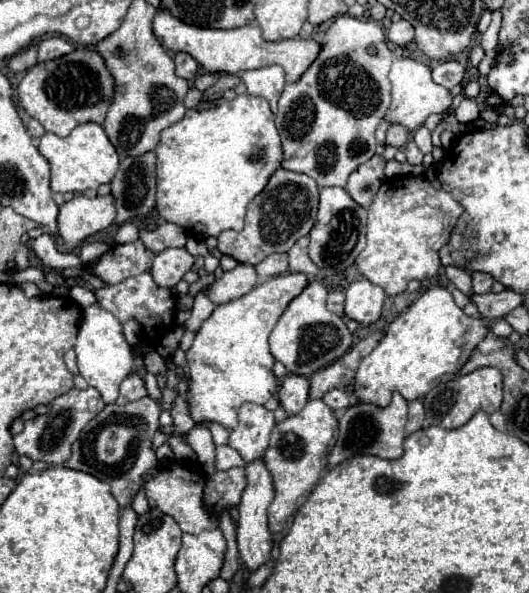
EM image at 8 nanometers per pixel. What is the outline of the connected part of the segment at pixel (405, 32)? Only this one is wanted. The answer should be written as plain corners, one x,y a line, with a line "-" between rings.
401,19
397,23
391,23
389,29
387,29
387,39
395,45
409,45
413,41
413,37
415,37
413,27
405,19

